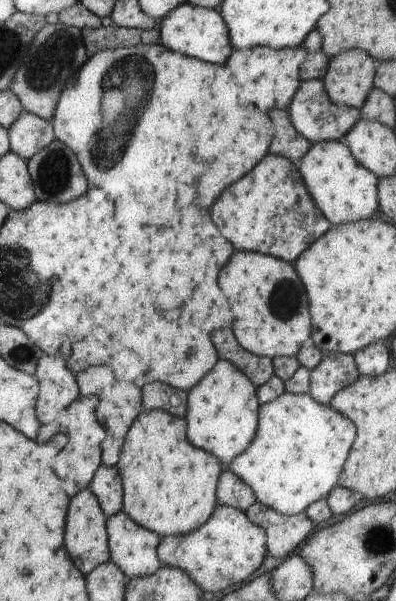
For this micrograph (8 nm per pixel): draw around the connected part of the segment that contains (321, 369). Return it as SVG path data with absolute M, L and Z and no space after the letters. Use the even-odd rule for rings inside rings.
M324 353L323 360L310 370L309 394L319 404L328 405L331 397L359 376L352 354Z

